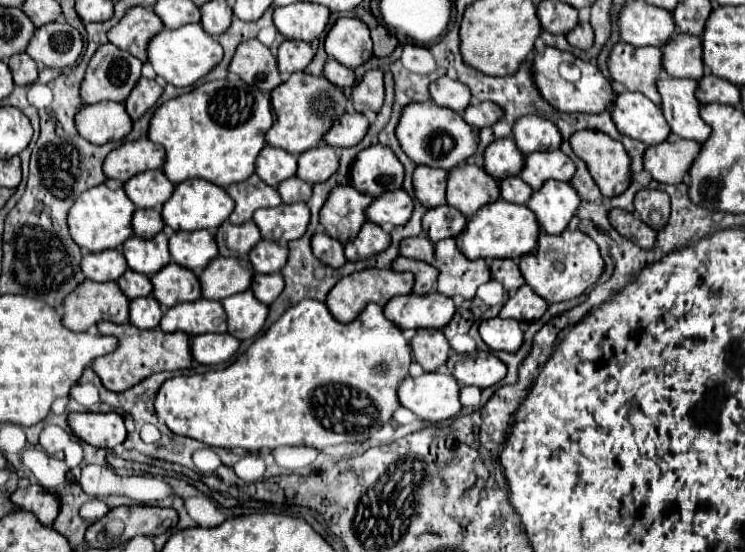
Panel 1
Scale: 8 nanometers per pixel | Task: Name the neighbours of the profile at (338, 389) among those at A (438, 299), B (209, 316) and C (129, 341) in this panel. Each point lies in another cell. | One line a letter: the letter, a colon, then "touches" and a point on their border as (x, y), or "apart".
A: touches (391, 320)
B: apart
C: touches (182, 371)

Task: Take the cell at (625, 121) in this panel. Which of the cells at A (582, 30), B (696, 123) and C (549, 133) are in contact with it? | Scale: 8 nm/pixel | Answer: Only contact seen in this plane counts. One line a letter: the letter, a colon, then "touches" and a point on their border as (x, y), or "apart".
A: apart
B: touches (665, 119)
C: apart

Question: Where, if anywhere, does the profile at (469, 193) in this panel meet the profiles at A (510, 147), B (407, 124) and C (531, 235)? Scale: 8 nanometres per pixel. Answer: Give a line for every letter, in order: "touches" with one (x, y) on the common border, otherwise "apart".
A: touches (490, 174)
B: touches (457, 165)
C: touches (483, 205)

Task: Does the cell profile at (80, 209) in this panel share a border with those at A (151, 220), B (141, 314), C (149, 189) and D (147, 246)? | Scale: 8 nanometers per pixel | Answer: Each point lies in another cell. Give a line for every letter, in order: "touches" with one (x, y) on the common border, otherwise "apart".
A: touches (131, 222)
B: apart
C: touches (129, 198)
D: touches (125, 241)

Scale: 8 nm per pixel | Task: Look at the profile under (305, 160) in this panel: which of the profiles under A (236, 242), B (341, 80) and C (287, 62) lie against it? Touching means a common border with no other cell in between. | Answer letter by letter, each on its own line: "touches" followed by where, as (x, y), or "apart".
A: apart
B: apart
C: apart

